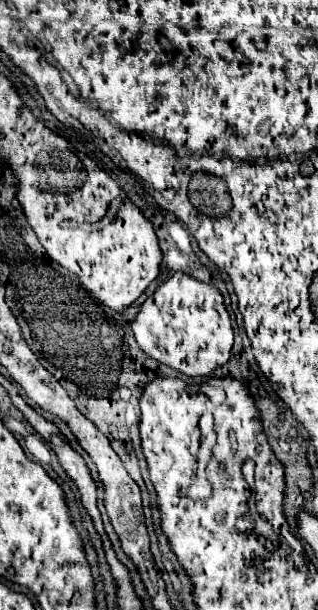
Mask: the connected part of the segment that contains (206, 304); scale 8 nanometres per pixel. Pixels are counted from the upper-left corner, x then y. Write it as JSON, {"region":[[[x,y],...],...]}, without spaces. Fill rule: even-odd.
{"region":[[[175,272],[140,305],[132,319],[132,331],[148,357],[188,377],[208,377],[214,369],[222,367],[230,359],[234,343],[230,315],[220,291],[182,272]]]}

